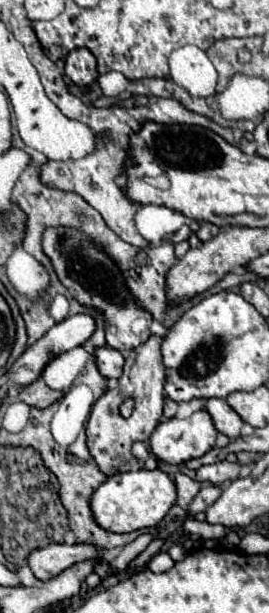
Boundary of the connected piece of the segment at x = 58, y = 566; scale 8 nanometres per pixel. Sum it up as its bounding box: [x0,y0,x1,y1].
[29,543,99,581]

